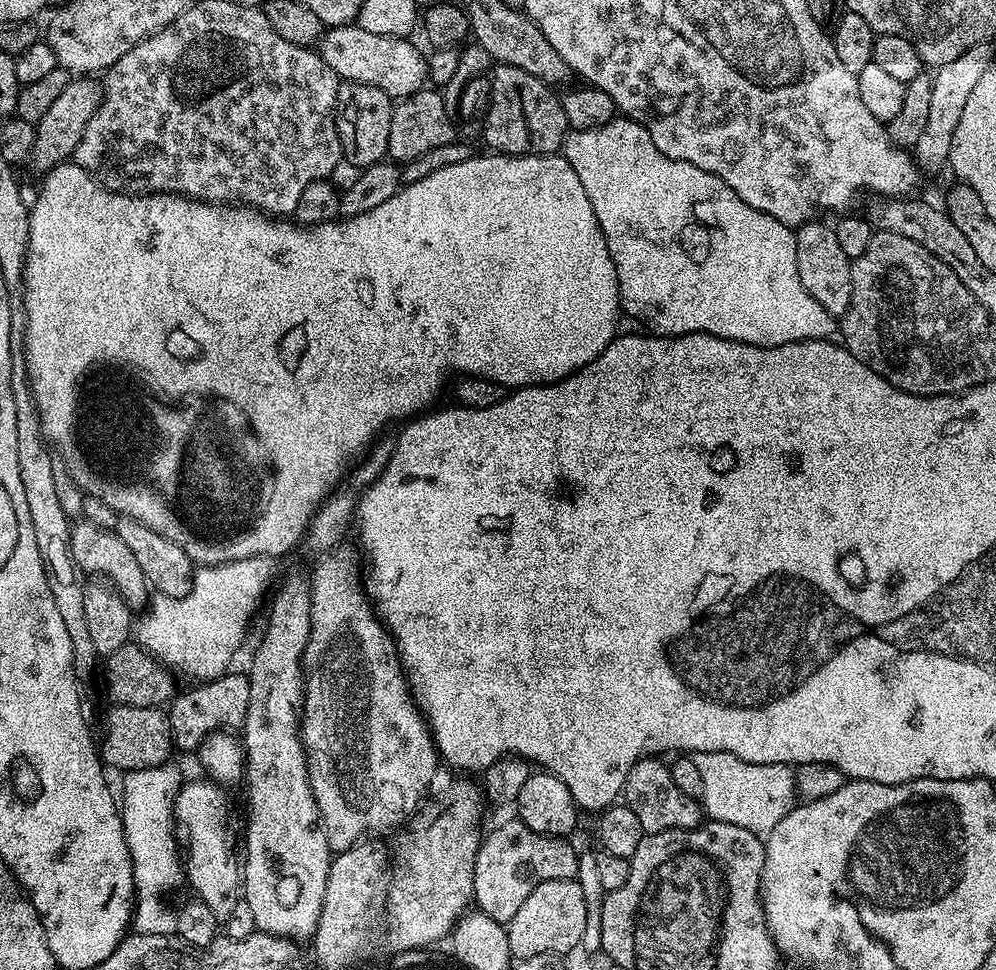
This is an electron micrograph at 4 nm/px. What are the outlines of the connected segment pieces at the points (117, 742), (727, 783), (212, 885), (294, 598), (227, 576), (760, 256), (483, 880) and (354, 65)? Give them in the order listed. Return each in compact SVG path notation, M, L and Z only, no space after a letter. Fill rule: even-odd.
M118 704L109 707L104 720L104 741L98 744L100 759L109 769L121 768L121 773L157 767L169 759L174 752L172 728L168 724L167 711L159 707L143 708ZM112 767L112 768L111 768Z
M694 752L691 753L694 766L698 766L698 775L702 778L702 794L698 797L702 812L708 820L730 822L730 826L742 826L758 837L772 832L782 818L795 808L797 797L797 773L786 764L755 764L746 762L729 752Z
M208 778L183 783L174 800L174 820L184 826L184 876L218 920L228 919L238 899L240 872L232 858L232 836L228 830L228 800L225 789Z
M296 572L286 577L278 588L279 584L271 593L272 605L268 608L268 625L264 628L264 637L257 642L252 665L246 669L250 682L250 706L246 706L246 718L242 725L245 754L242 785L248 795L248 829L244 832L242 898L246 906L250 906L256 931L299 942L311 941L319 927L328 866L334 853L326 842L324 831L320 829L320 815L308 786L308 767L304 761L304 750L300 746L300 713L304 691L302 659L310 636L310 580L305 573L303 576Z
M255 556L218 566L197 567L190 590L182 598L156 594L149 599L142 612L144 617L134 624L135 643L181 677L189 676L192 682L217 680L229 671L228 663L239 650L264 591L266 596L273 587L276 565L275 559Z
M617 118L606 126L581 132L569 131L564 137L562 155L570 162L574 174L578 174L578 182L582 182L582 190L586 190L586 198L590 198L590 206L598 218L598 226L606 238L606 246L610 250L610 258L618 274L620 287L620 306L625 316L633 316L649 333L657 336L685 336L691 332L705 332L711 336L721 336L723 340L737 340L743 344L753 344L758 348L774 348L786 346L790 342L803 340L826 340L837 331L838 324L834 317L802 286L802 278L798 278L798 258L796 257L796 233L787 228L778 218L770 218L770 214L762 214L762 210L754 210L754 206L746 206L722 178L694 166L690 162L666 158L654 146L650 134L638 122L627 118Z
M519 818L511 819L481 839L472 883L475 907L503 926L514 918L514 914L518 914L518 906L522 906L522 902L526 902L526 898L542 882L575 880L581 875L580 860L567 839L543 836L530 830Z
M355 23L344 24L341 28L328 28L318 44L320 57L334 70L334 74L340 77L341 81L353 80L362 82L366 86L378 86L387 96L403 98L412 96L425 87L428 80L428 62L425 53L420 53L412 45L411 39L403 36L387 36L386 34L370 34L362 30Z

